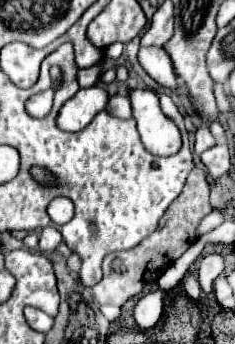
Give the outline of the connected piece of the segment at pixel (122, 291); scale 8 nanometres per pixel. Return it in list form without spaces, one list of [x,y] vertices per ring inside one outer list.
[[[193,168],[191,174],[187,176],[183,192],[175,198],[175,202],[169,206],[165,216],[161,218],[157,230],[141,240],[131,250],[125,252],[113,252],[103,260],[103,278],[99,284],[93,286],[93,298],[97,304],[115,304],[123,306],[129,298],[141,294],[147,284],[155,282],[163,270],[173,264],[197,238],[197,226],[199,222],[211,212],[209,204],[209,178],[205,170]]]

